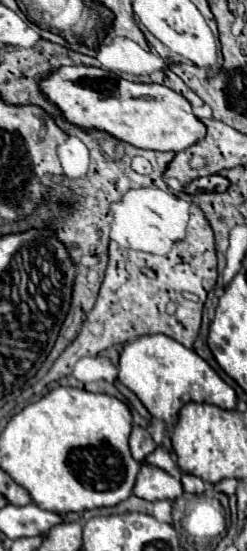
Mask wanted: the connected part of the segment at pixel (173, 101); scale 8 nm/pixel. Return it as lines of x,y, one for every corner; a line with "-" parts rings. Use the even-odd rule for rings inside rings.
72,65
72,67
60,67
56,69
48,79
40,81
40,89
46,93
46,97
60,107
66,121
80,125
84,129
102,129
116,139
122,139
134,147
140,149
156,149
156,151
184,151
192,147
196,141
200,141
206,135
206,125
192,113
190,101
166,85
158,83
134,83
126,81
110,71
98,69
98,67
84,67
84,65

